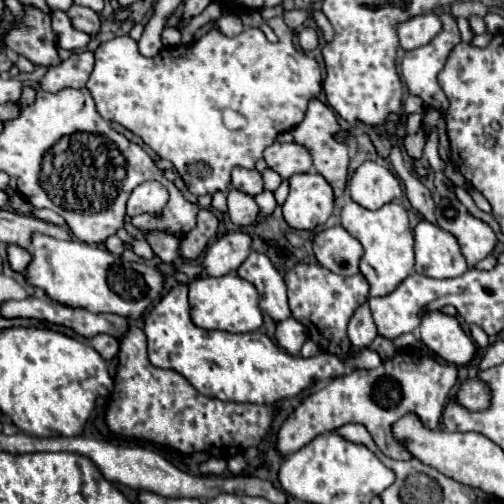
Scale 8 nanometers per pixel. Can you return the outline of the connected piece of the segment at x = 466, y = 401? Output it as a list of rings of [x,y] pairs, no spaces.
[[[477,366],[469,369],[468,378],[460,384],[458,392],[458,402],[462,406],[466,406],[468,410],[484,410],[490,404],[490,396],[488,396],[488,388],[478,380]]]

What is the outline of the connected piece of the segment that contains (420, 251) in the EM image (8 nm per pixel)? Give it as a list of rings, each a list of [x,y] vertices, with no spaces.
[[[424,218],[414,228],[414,254],[416,272],[428,278],[456,278],[468,270],[456,238]]]

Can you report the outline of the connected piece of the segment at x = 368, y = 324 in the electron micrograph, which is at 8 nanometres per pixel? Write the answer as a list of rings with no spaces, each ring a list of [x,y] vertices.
[[[364,304],[356,310],[356,314],[352,316],[352,320],[348,324],[348,338],[354,348],[364,348],[364,346],[372,344],[376,334],[378,334],[378,330],[372,320],[372,314],[370,314],[368,306]]]

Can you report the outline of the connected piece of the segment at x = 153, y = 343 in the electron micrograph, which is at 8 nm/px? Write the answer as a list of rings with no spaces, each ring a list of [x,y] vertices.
[[[174,286],[144,318],[144,332],[148,338],[148,358],[158,368],[180,372],[190,384],[208,398],[224,402],[252,402],[274,404],[282,398],[296,396],[312,384],[312,380],[344,374],[344,362],[334,354],[322,352],[314,358],[290,356],[282,352],[266,334],[228,334],[200,330],[190,320],[188,286]]]

